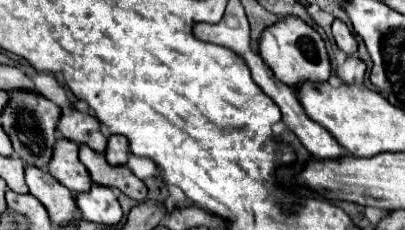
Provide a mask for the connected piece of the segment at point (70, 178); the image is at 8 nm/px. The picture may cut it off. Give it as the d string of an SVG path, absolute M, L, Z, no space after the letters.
M59 138L59 144L55 144L55 160L51 160L51 168L49 168L49 174L75 194L89 192L93 186L91 176L87 168L79 162L77 152L79 152L79 144L71 144Z

